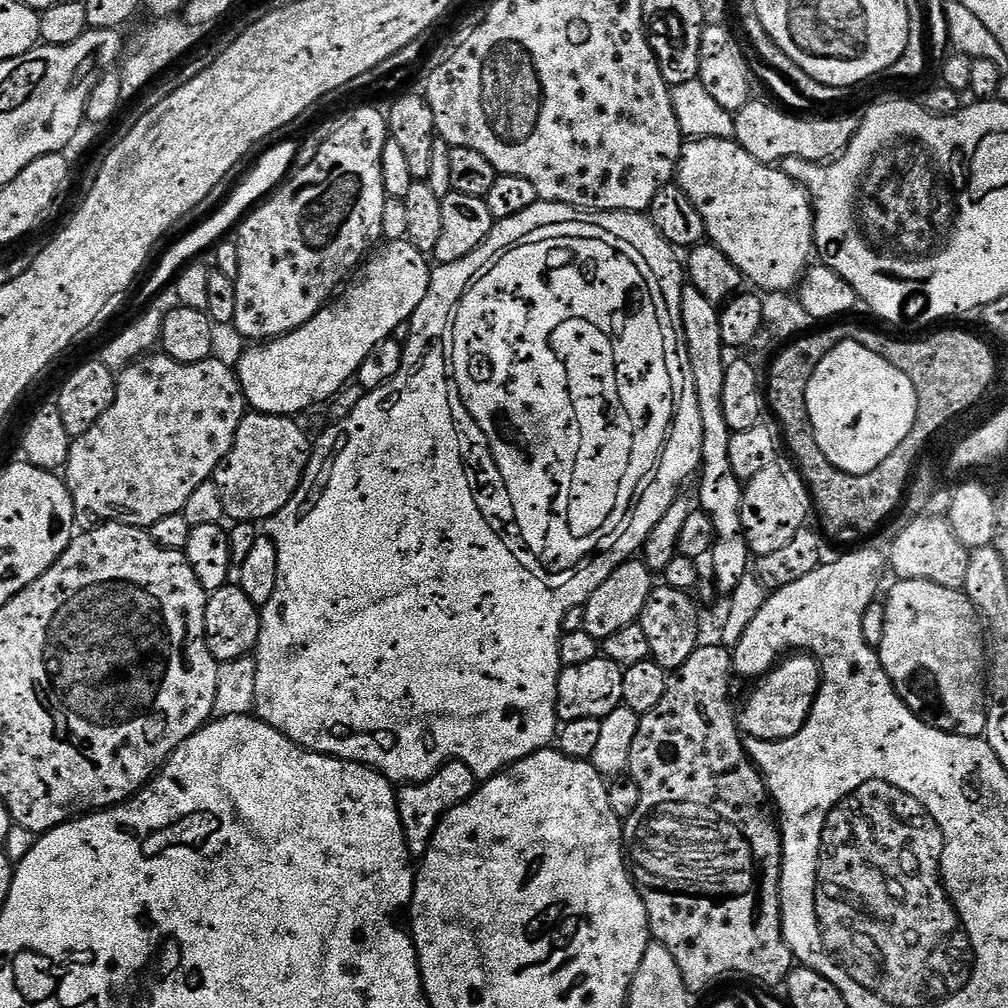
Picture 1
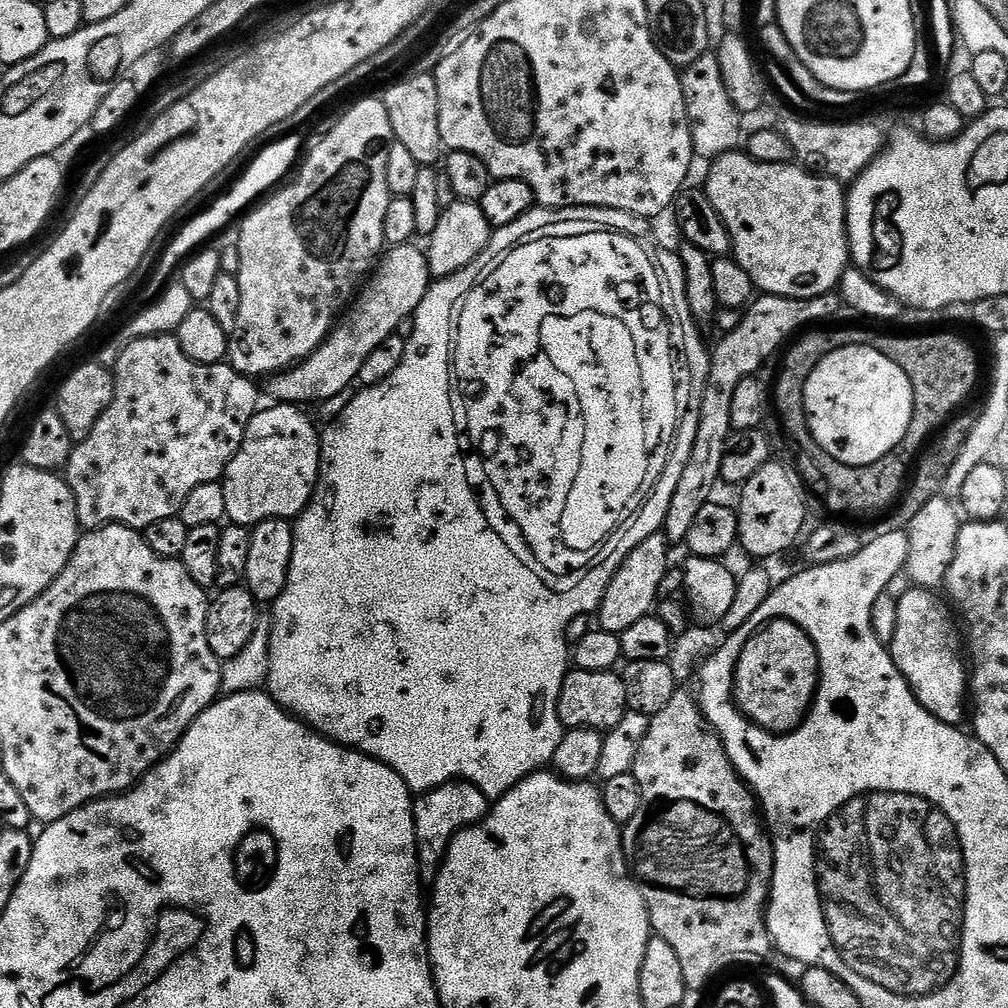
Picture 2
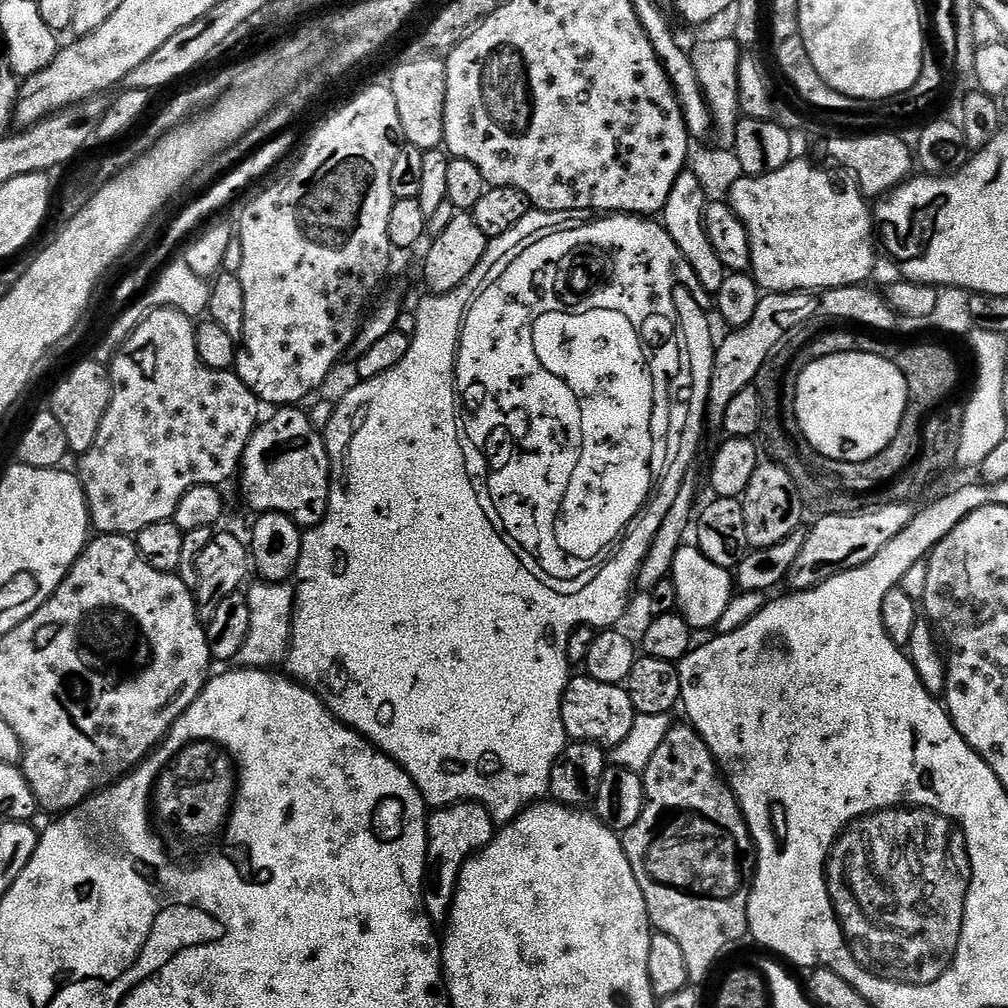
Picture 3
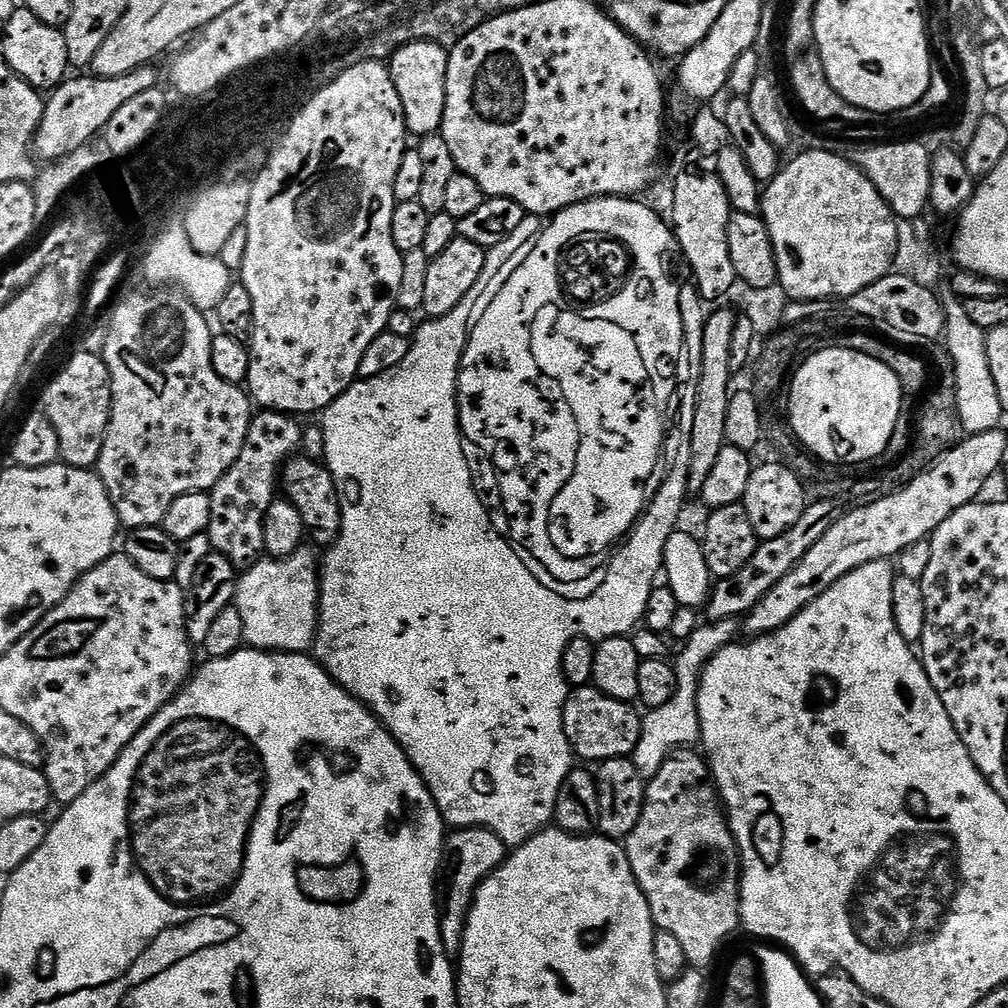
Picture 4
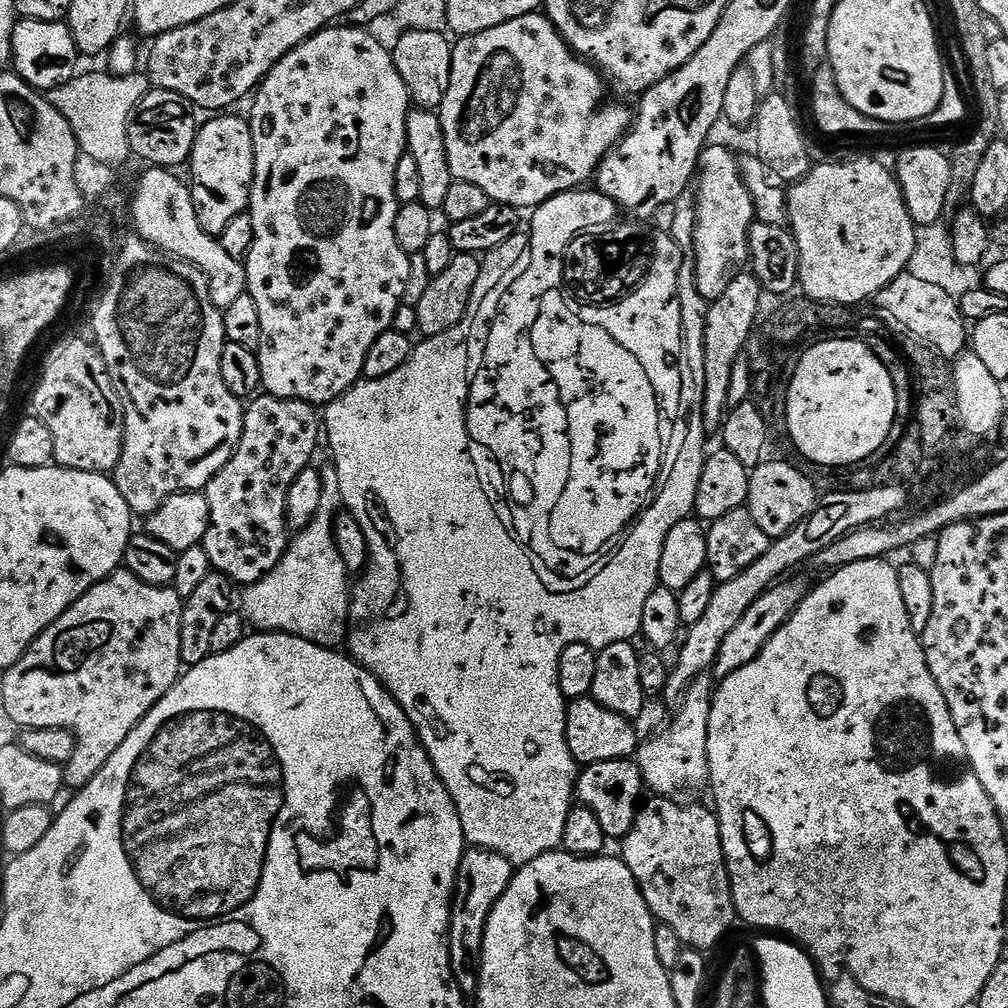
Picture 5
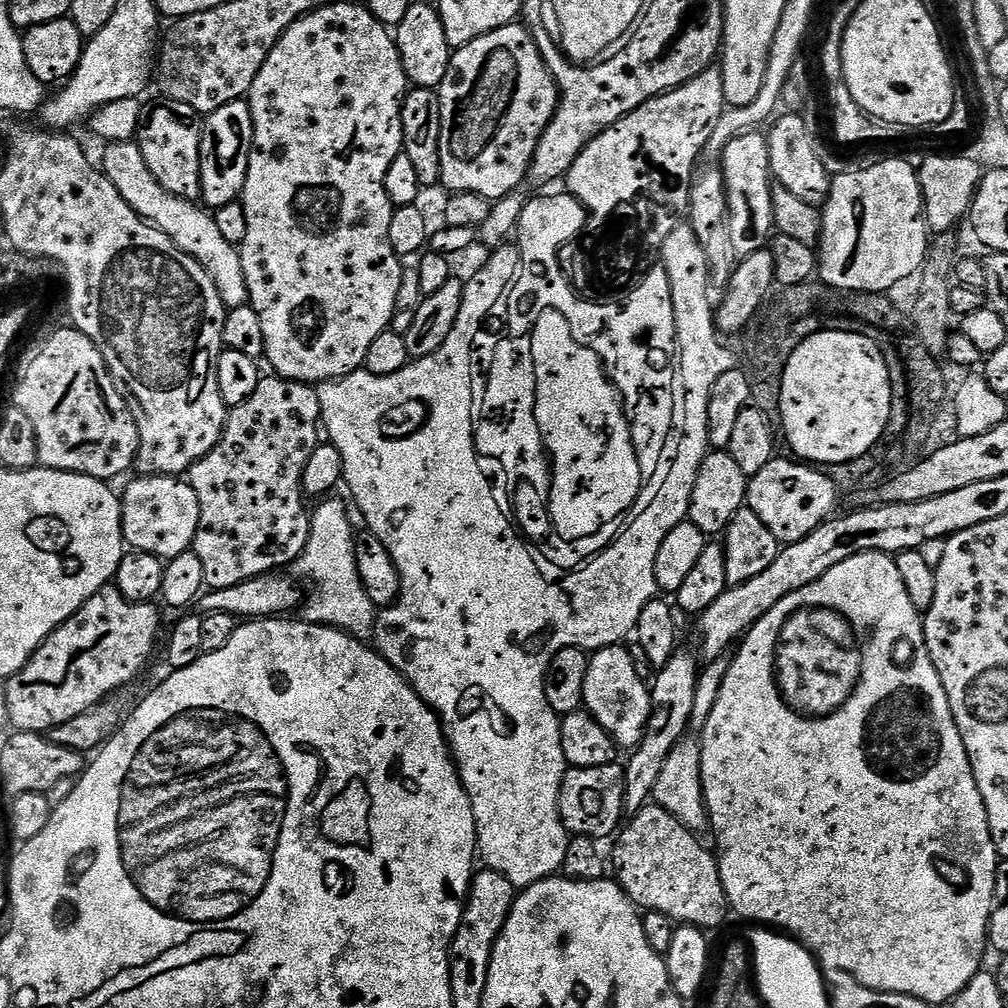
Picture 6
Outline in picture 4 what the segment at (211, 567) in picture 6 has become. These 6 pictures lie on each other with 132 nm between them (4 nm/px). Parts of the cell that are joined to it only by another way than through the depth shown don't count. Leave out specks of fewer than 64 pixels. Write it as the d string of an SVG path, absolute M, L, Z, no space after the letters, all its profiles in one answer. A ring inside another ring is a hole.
M257 411L248 427L246 442L242 446L242 454L238 454L234 466L230 466L230 470L226 470L226 474L222 474L222 478L218 478L218 482L212 488L210 493L210 526L207 533L212 543L212 550L225 556L231 564L237 566L255 564L265 555L266 510L270 510L273 500L277 499L278 481L284 465L301 451L304 442L304 428L296 420L299 419L287 412Z

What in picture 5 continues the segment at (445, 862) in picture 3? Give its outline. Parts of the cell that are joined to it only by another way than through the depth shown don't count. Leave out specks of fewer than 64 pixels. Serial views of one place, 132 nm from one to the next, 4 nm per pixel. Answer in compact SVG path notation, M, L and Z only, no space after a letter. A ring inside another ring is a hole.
M469 847L458 866L456 888L452 892L452 913L448 927L448 953L452 963L453 981L461 992L472 994L480 980L480 950L490 910L510 886L514 866L502 854L494 854L485 848Z

